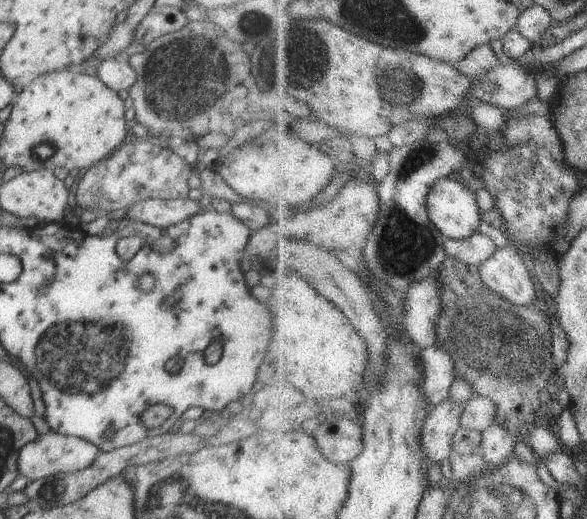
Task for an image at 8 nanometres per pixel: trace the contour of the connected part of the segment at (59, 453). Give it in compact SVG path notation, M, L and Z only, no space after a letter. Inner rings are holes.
M50 431L39 435L21 449L18 458L18 472L29 481L47 479L56 474L71 474L89 468L100 452L95 444L84 438Z

